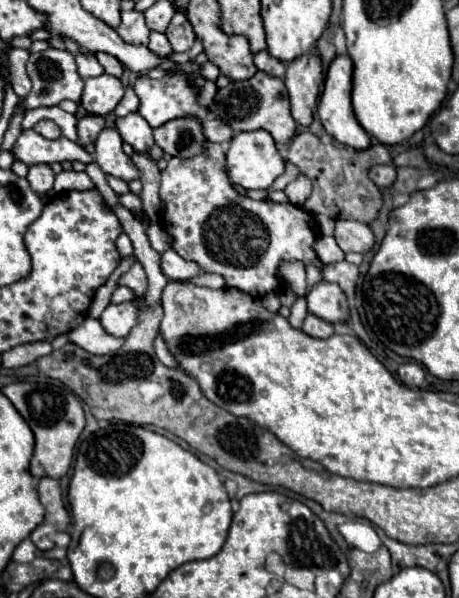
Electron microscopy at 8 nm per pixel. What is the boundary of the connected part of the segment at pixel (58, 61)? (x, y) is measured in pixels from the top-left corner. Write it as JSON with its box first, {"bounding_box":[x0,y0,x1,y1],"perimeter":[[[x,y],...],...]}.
{"bounding_box":[26,48,84,106],"perimeter":[[[48,48],[30,54],[26,70],[30,76],[36,76],[36,106],[56,106],[62,100],[80,100],[84,80],[68,50]]]}

